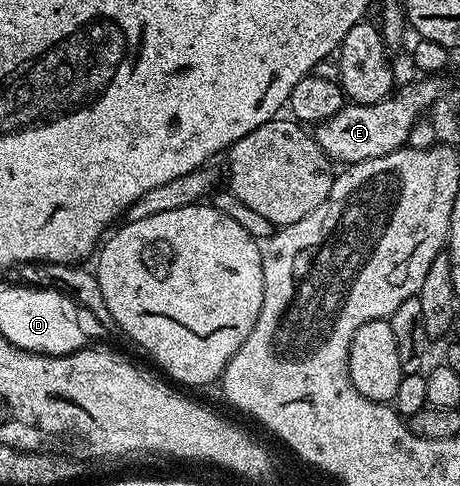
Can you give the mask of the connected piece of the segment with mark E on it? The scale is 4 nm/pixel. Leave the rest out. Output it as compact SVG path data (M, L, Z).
M418 78L406 84L384 100L373 102L350 102L339 112L321 121L316 128L316 139L319 147L326 152L331 161L342 166L358 164L368 158L380 158L392 154L392 150L407 147L409 132L421 121L426 111L438 100L438 84L434 78Z

